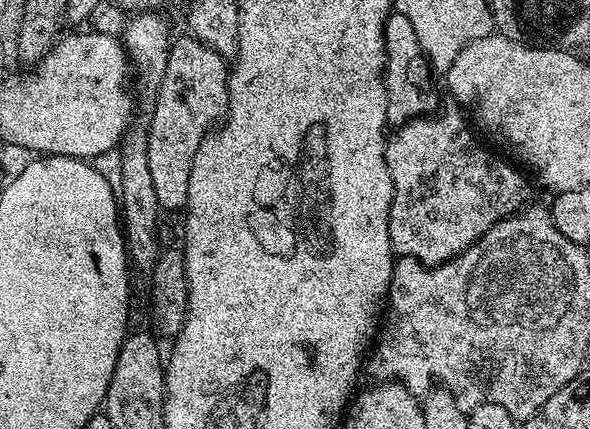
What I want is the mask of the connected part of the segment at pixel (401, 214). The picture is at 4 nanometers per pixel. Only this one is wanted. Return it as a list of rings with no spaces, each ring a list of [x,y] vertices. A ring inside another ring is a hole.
[[[443,106],[433,115],[424,115],[411,123],[401,124],[395,130],[398,132],[395,135],[393,132],[386,141],[386,160],[394,186],[388,217],[390,244],[394,246],[395,256],[407,255],[420,260],[426,267],[439,267],[441,263],[455,259],[477,239],[484,237],[492,225],[515,215],[531,202],[530,187],[525,177],[517,171],[519,168],[513,162],[505,163],[501,154],[493,155],[488,148],[481,147],[477,137],[470,132],[471,124],[467,116],[457,106],[449,106]]]

